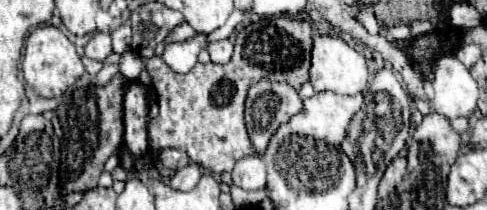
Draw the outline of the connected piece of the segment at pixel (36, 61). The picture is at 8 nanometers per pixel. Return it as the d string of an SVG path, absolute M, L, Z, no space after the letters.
M52 25L36 27L26 39L26 53L24 53L24 61L22 61L24 79L28 81L28 85L32 85L32 89L40 97L60 97L68 87L72 87L82 77L82 73L87 73L87 78L89 78L86 86L93 84L103 63L82 63L82 59L80 59L81 56L84 57L84 47L92 35L94 33L88 33L88 35L72 33L72 41L70 41L60 29L56 29Z

